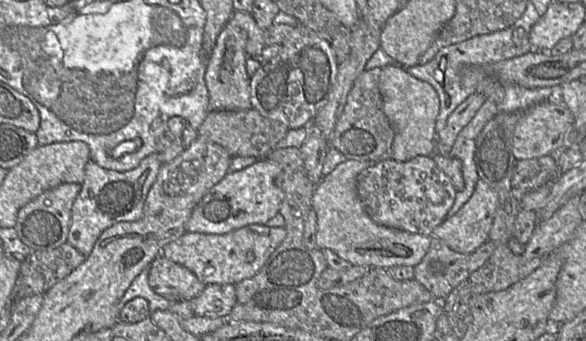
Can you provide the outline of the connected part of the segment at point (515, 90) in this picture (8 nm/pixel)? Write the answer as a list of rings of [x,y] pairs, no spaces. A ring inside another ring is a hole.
[[[512,25],[500,31],[474,36],[442,48],[424,65],[417,64],[405,68],[415,78],[432,85],[438,94],[440,110],[435,127],[437,133],[445,128],[451,113],[474,93],[480,93],[498,105],[501,104],[501,111],[503,112],[528,111],[540,102],[558,97],[560,86],[527,88],[514,83],[504,83],[484,71],[483,68],[489,65],[519,57],[535,50],[530,43],[529,35],[522,38],[521,45],[515,45],[513,41],[515,31],[516,27]]]

